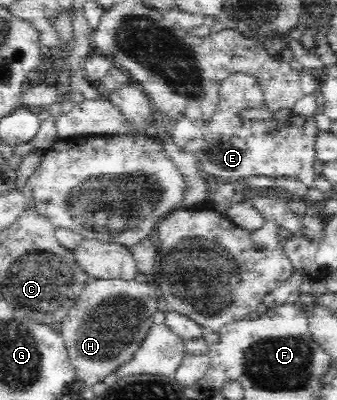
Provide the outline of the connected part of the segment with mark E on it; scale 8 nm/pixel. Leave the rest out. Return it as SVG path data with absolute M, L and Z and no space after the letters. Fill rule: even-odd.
M234 74L226 78L220 86L220 113L210 123L180 118L174 123L172 135L179 146L192 152L200 162L199 171L205 176L216 176L223 183L242 182L249 176L271 176L271 178L294 178L307 188L313 186L317 173L313 171L315 160L315 138L319 133L312 117L292 117L292 122L283 119L245 119L238 116L243 108L255 108L261 104L261 89L255 78L246 74Z

